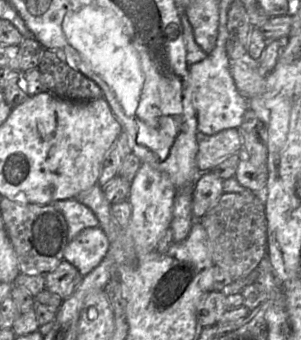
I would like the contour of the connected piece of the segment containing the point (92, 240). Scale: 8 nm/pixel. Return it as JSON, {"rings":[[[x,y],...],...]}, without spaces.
{"rings":[[[99,226],[88,227],[68,241],[63,260],[71,263],[85,276],[100,264],[108,249],[109,241],[104,231]]]}

